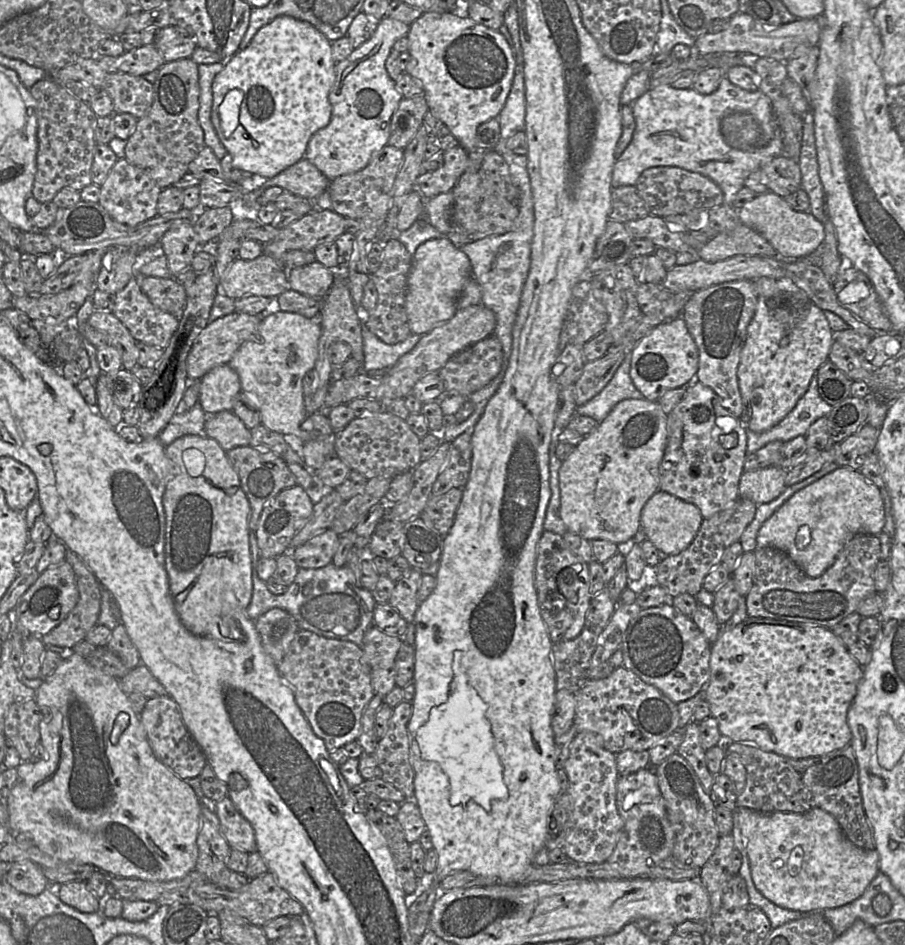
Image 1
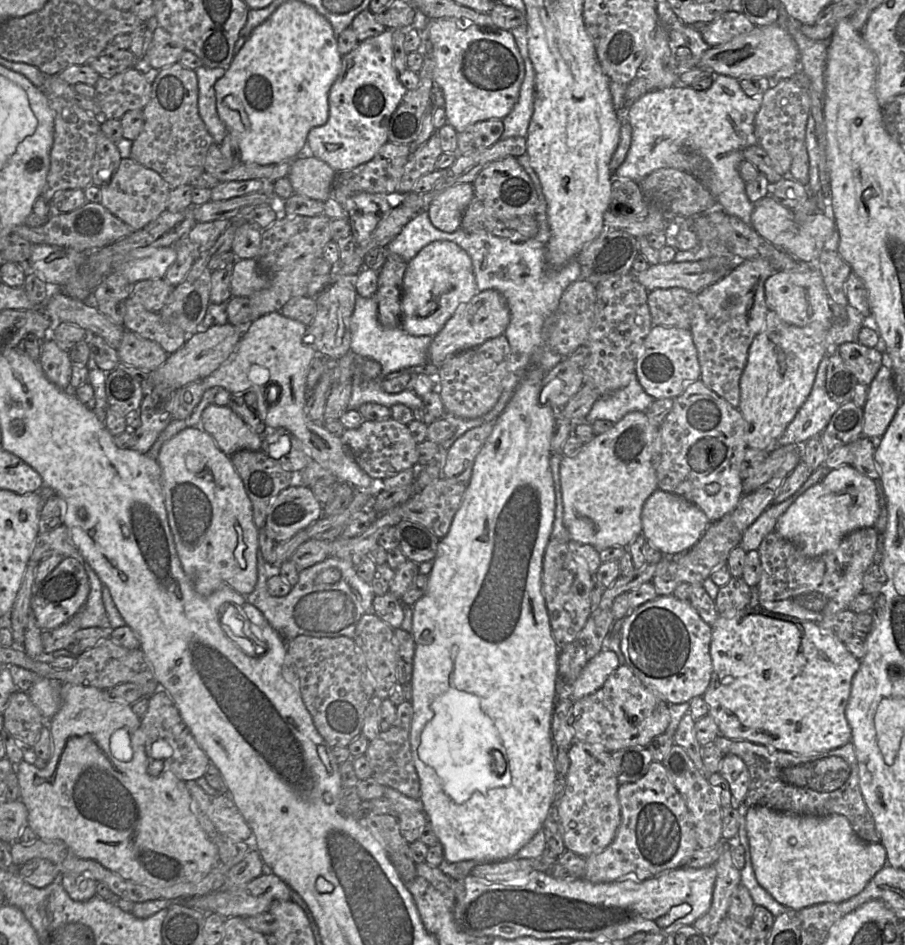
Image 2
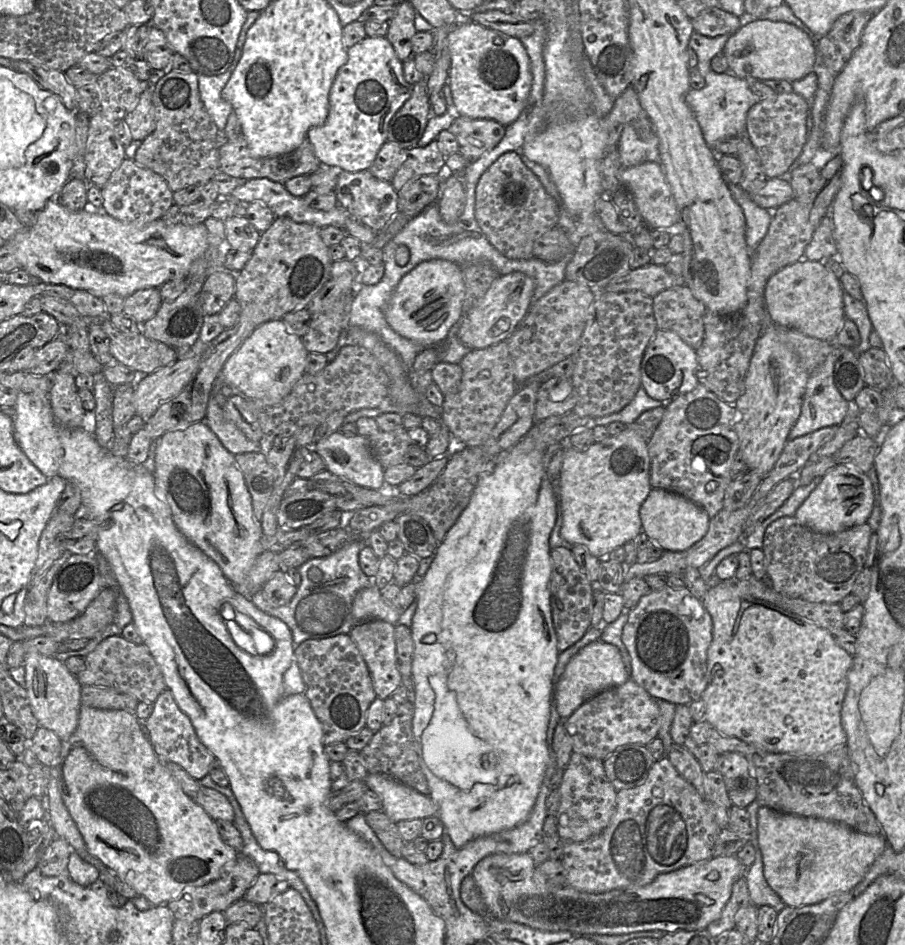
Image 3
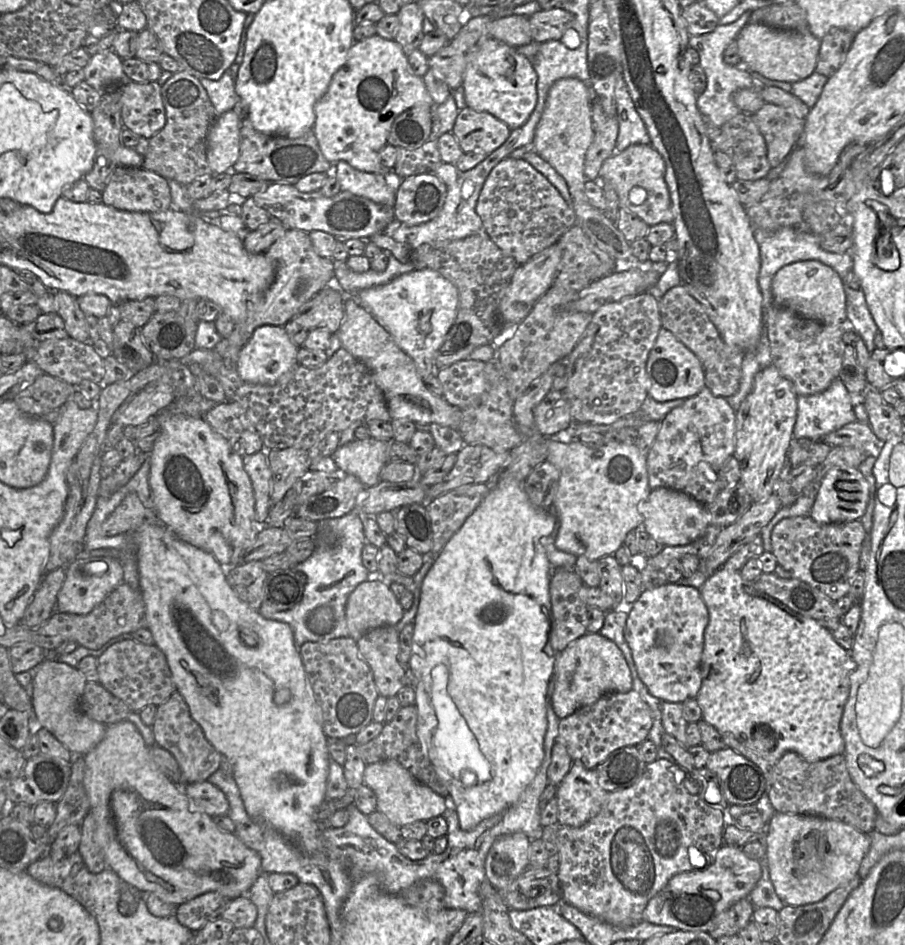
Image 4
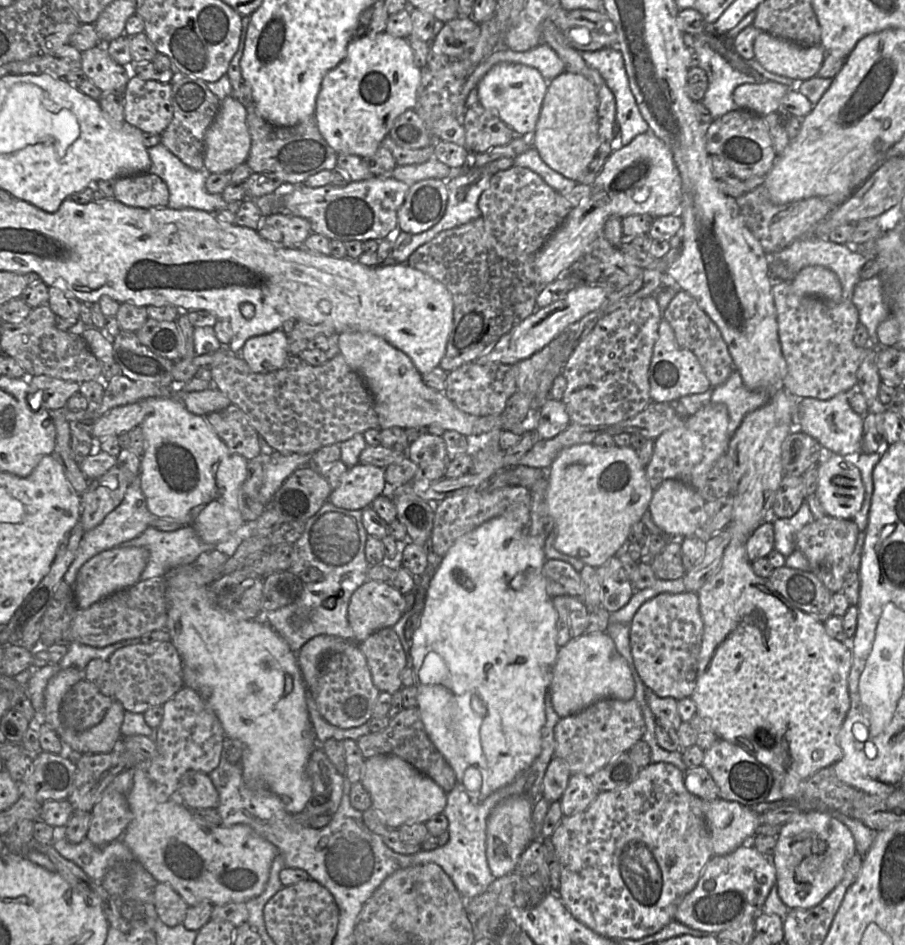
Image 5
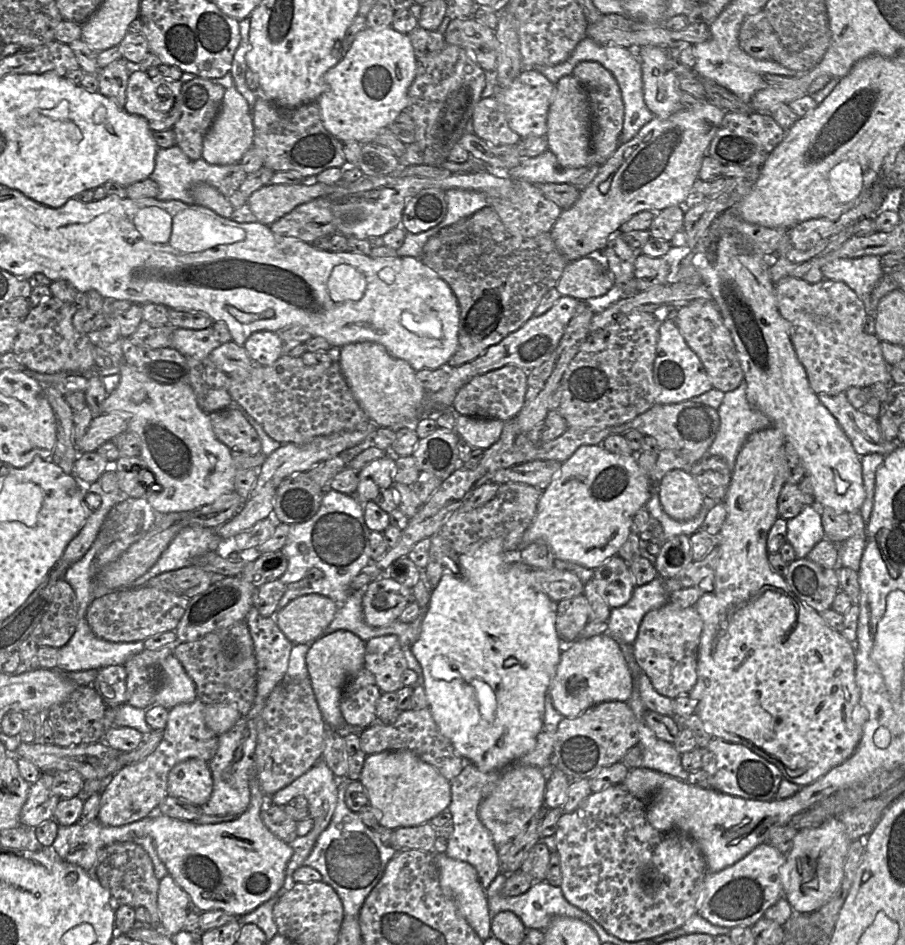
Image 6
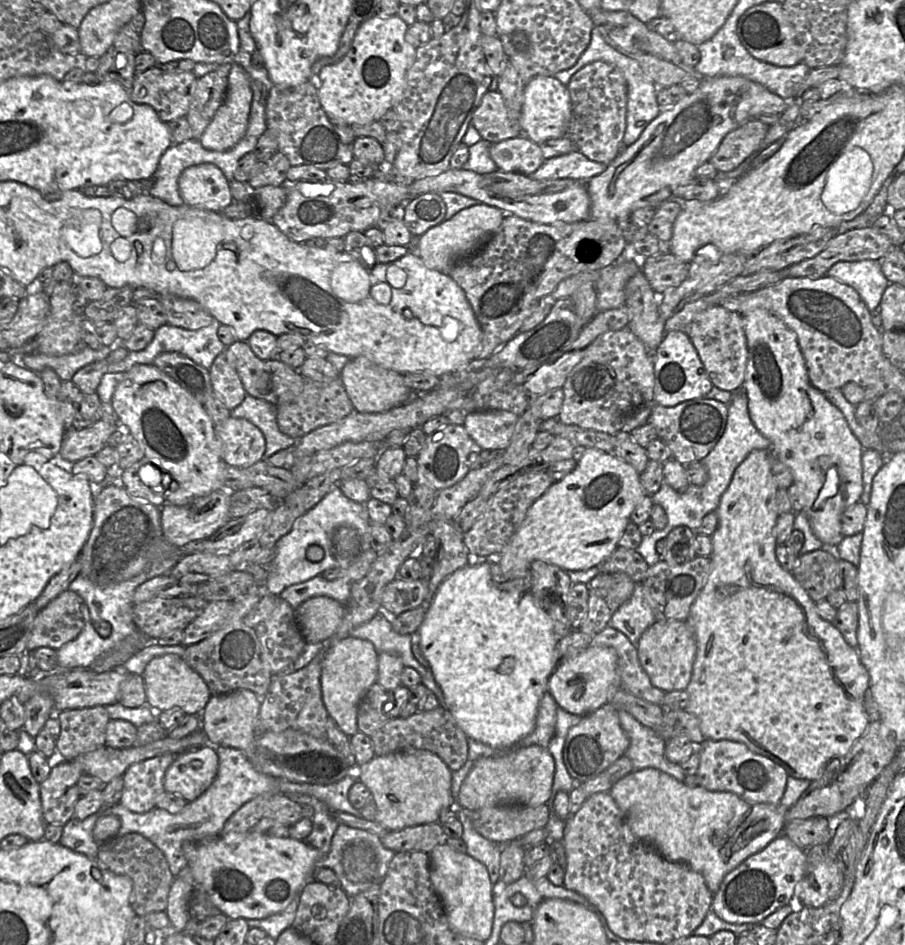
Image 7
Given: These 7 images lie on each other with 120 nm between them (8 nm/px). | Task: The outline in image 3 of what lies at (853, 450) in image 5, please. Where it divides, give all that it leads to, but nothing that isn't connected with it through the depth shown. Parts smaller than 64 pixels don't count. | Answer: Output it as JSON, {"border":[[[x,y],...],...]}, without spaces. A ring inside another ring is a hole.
{"border":[[[835,345],[824,362],[809,374],[800,415],[789,432],[788,440],[820,428],[838,426],[843,421],[848,411],[848,401],[834,383],[834,363]]]}

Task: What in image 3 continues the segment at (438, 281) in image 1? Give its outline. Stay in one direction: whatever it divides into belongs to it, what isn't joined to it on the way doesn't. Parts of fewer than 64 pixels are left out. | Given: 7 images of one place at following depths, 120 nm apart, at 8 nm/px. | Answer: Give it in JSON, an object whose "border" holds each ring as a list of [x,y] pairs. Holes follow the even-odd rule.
{"border":[[[444,259],[424,261],[402,277],[386,306],[385,318],[389,326],[400,336],[426,348],[438,347],[446,340],[450,329],[463,318],[465,293],[460,265]]]}

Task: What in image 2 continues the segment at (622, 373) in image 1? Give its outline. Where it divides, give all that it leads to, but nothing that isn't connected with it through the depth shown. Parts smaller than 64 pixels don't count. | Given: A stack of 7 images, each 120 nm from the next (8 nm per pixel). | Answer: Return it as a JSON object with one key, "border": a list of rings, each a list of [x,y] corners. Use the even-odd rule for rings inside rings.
{"border":[[[633,373],[628,385],[599,397],[584,421],[591,424],[602,419],[617,423],[629,412],[645,412],[654,400],[644,391],[636,374]]]}

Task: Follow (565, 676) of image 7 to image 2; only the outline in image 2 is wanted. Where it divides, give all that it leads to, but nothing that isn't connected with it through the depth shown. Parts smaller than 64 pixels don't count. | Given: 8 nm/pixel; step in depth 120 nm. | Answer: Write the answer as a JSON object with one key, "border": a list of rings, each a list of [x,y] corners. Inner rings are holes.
{"border":[[[602,649],[586,664],[577,680],[570,686],[570,698],[577,701],[596,692],[619,666],[616,653]]]}

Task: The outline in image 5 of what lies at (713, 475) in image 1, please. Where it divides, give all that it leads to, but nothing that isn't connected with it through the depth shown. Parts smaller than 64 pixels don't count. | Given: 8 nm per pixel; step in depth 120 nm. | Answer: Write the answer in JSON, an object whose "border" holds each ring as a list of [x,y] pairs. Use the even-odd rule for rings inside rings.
{"border":[[[709,402],[682,425],[663,432],[654,440],[651,460],[646,467],[648,482],[653,490],[667,479],[679,480],[701,494],[708,473],[715,462],[727,453],[732,436],[728,430],[729,414],[725,404]]]}

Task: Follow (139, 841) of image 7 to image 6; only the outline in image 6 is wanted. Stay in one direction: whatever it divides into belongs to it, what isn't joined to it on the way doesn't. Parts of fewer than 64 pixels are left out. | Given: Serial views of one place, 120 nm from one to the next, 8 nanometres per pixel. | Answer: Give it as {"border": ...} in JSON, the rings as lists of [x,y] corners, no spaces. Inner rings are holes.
{"border":[[[131,841],[114,842],[97,852],[93,868],[88,871],[96,876],[100,884],[109,890],[112,901],[117,905],[129,905],[134,909],[145,907],[150,914],[150,927],[160,926],[158,910],[158,888],[160,880],[154,874],[153,862],[148,853]]]}

